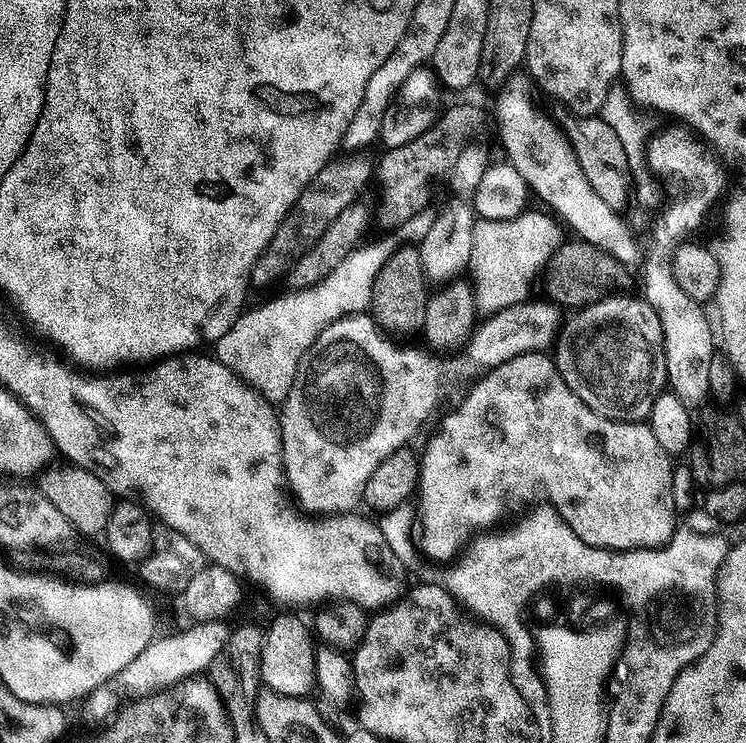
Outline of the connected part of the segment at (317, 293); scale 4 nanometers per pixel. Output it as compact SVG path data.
M369 239L350 254L346 254L341 265L336 267L331 274L326 274L326 278L322 278L322 282L309 288L287 290L288 292L266 301L265 304L258 305L257 308L249 307L241 312L239 318L230 326L230 330L213 345L212 352L216 360L222 362L228 369L234 370L237 376L258 390L268 401L273 404L283 403L290 386L293 385L298 362L304 357L306 350L313 344L318 334L334 321L341 320L343 316L363 313L371 305L374 278L378 274L378 270L382 270L382 266L386 264L390 255L390 247L388 248L386 241L371 240Z

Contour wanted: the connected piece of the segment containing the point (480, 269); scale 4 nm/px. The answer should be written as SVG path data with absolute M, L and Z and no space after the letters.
M527 210L508 221L476 220L468 272L472 274L470 278L477 309L496 311L523 303L529 297L532 280L535 276L537 279L564 240L559 221L553 215L542 212Z

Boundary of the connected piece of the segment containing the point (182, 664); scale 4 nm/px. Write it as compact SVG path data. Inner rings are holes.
M223 619L201 620L189 623L185 632L172 632L169 636L157 635L146 646L146 650L142 650L138 658L134 658L134 662L122 666L122 670L118 670L114 678L110 678L102 686L95 688L89 696L84 697L79 705L81 718L88 724L103 725L117 715L121 707L120 700L145 700L147 696L155 696L157 692L173 688L183 680L191 680L207 673L214 658L218 658L218 650L222 650L222 646L226 646L228 641L230 628L225 624Z

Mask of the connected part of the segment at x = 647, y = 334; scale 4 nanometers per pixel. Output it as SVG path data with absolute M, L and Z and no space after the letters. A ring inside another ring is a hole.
M605 294L592 301L584 308L577 308L572 316L563 321L554 340L554 359L558 374L598 414L611 420L626 422L644 422L652 412L657 396L665 391L668 383L666 370L666 354L662 338L662 324L658 322L658 314L641 298L636 296L616 296Z

